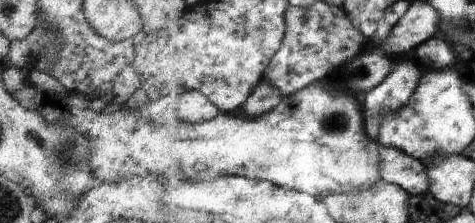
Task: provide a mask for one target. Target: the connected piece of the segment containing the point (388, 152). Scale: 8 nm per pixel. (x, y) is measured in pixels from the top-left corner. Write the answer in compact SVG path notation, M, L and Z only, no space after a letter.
M381 146L381 176L385 181L397 184L412 195L431 192L429 170L422 160L399 150Z

